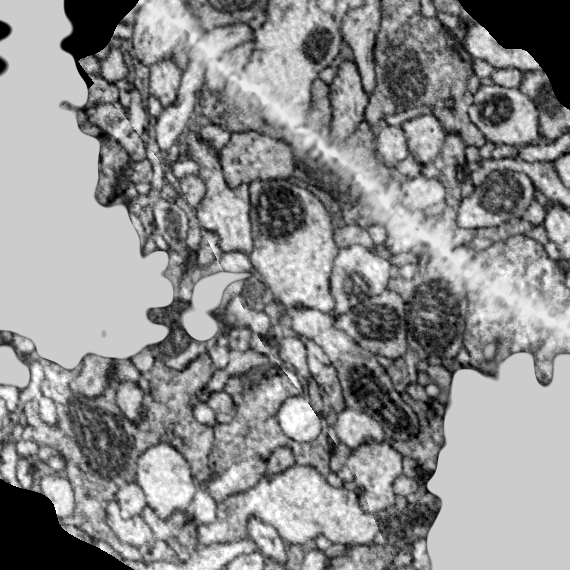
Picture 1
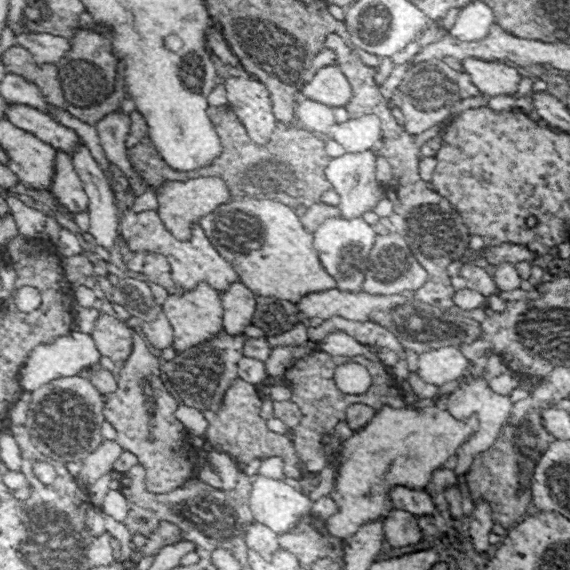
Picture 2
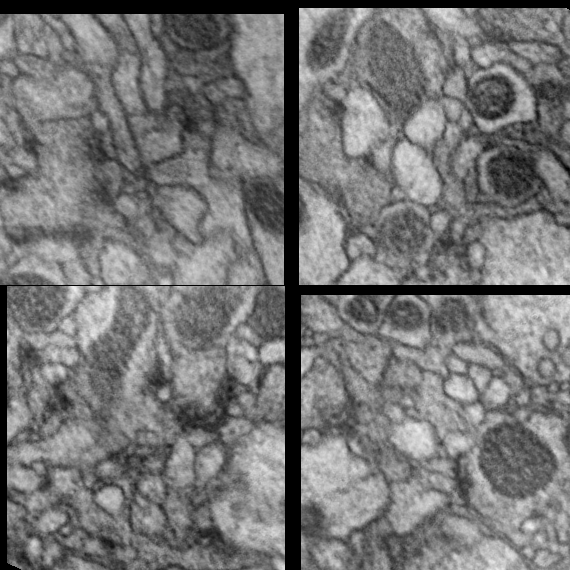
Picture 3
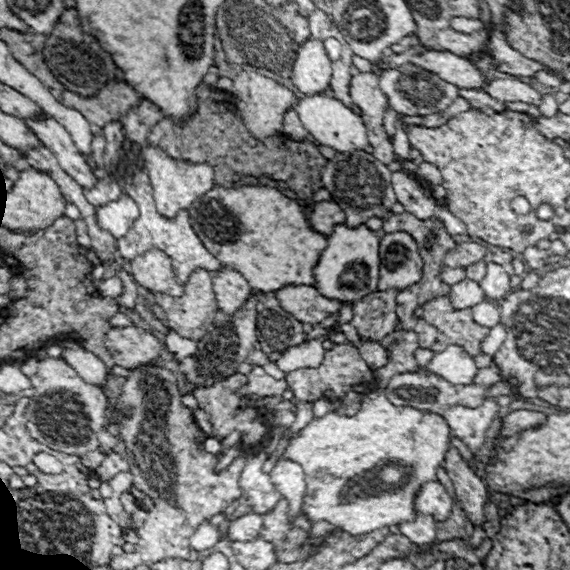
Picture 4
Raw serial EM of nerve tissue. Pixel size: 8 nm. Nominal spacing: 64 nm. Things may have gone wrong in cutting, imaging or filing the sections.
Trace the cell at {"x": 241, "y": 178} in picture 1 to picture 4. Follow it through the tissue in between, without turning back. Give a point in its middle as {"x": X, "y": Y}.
{"x": 173, "y": 186}

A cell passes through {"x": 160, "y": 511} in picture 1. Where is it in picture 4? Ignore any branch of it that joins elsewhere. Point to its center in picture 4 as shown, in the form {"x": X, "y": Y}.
{"x": 262, "y": 496}

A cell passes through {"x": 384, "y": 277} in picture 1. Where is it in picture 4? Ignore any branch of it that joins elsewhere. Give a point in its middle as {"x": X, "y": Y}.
{"x": 349, "y": 266}

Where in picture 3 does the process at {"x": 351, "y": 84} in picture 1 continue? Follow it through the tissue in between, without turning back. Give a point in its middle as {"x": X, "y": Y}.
{"x": 363, "y": 123}

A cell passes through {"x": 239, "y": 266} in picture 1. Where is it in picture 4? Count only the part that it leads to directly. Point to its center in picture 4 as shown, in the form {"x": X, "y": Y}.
{"x": 231, "y": 289}

